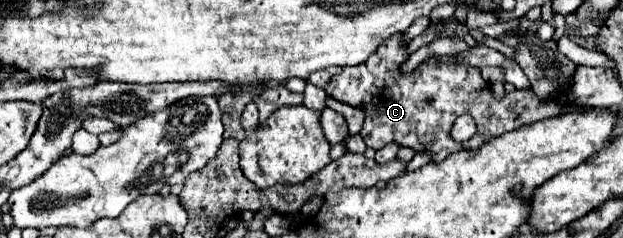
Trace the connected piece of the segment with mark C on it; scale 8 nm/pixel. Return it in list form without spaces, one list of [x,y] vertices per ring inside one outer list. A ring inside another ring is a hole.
[[[400,35],[384,41],[370,57],[358,67],[344,67],[340,75],[334,75],[324,91],[348,105],[364,105],[364,127],[360,135],[372,149],[396,141],[398,145],[412,147],[414,151],[426,151],[434,163],[440,163],[452,153],[462,149],[478,149],[482,143],[518,129],[528,123],[536,123],[560,113],[558,101],[540,101],[532,91],[506,93],[502,99],[494,99],[490,85],[484,83],[480,69],[454,63],[450,57],[442,61],[430,59],[422,63],[410,75],[398,75],[398,65],[408,57]],[[460,115],[472,115],[476,121],[476,135],[468,141],[454,141],[450,135],[452,123]]]

